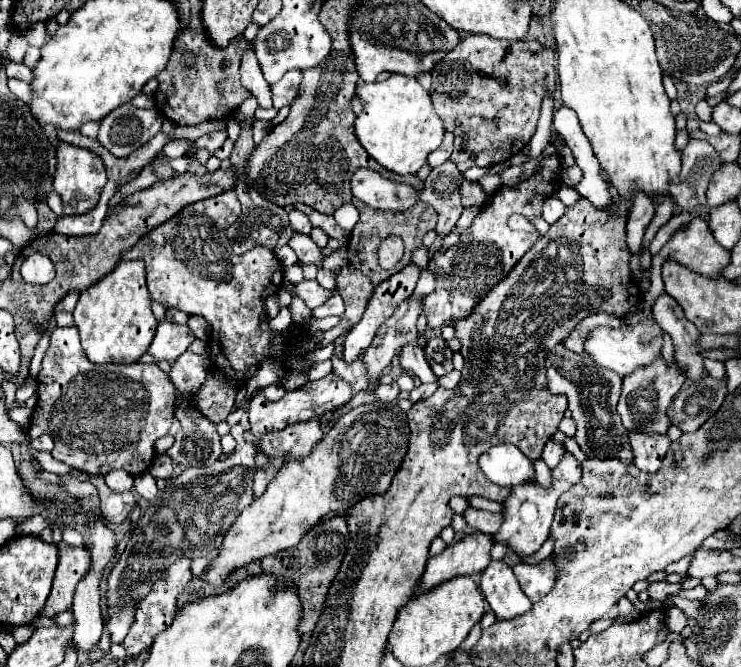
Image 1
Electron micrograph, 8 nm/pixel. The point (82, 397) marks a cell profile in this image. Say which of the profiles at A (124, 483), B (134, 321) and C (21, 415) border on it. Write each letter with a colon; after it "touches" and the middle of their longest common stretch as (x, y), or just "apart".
A: touches (120, 469)
B: touches (96, 362)
C: touches (30, 419)

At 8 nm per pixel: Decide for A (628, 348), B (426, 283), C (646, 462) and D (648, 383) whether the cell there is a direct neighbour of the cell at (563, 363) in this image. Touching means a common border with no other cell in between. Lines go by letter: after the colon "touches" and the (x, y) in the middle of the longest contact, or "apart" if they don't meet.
A: touches (607, 368)
B: apart
C: touches (631, 449)
D: touches (617, 411)

